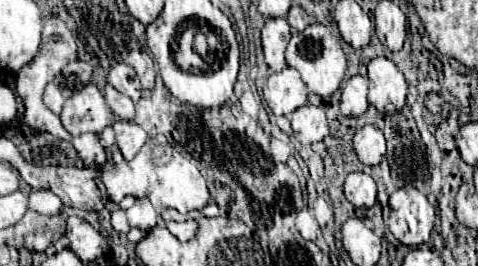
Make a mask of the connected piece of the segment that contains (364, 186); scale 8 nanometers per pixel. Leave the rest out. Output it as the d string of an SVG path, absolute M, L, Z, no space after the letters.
M349 173L345 179L345 197L355 207L373 207L377 201L377 185L367 173Z

